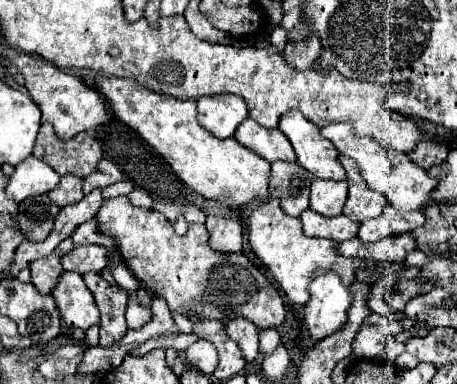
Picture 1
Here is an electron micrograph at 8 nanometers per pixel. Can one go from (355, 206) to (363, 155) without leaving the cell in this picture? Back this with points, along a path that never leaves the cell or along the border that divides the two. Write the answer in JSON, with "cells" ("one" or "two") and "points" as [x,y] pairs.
{"cells":"two","points":[[339,156],[354,159],[358,164],[364,181],[370,186],[370,189],[384,195],[387,202]]}

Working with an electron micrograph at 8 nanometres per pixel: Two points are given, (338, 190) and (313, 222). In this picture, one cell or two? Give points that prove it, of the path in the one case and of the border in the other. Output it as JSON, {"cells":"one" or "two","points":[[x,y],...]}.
{"cells":"two","points":[[309,208],[316,211],[316,213],[321,213],[322,215],[324,215],[324,217],[337,217],[338,215],[343,214]]}

